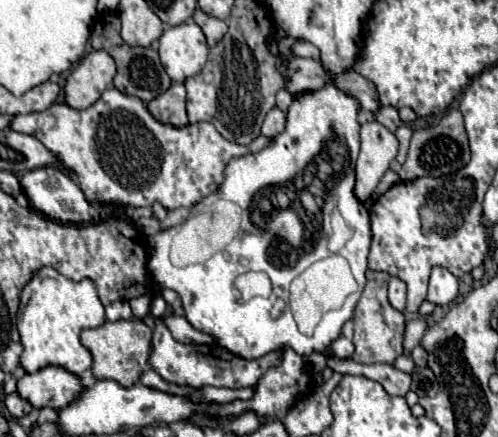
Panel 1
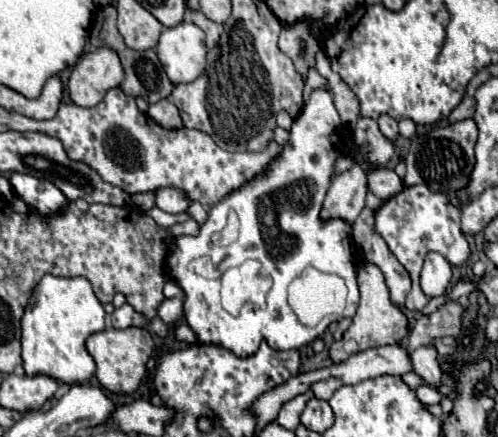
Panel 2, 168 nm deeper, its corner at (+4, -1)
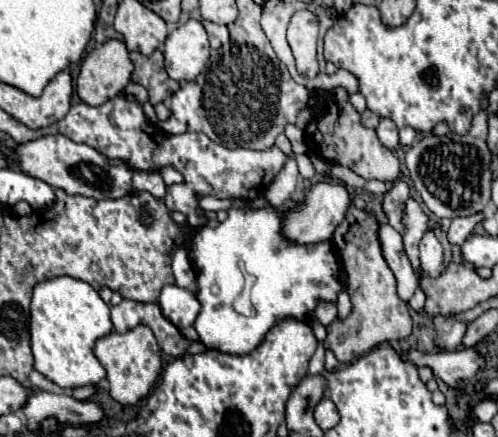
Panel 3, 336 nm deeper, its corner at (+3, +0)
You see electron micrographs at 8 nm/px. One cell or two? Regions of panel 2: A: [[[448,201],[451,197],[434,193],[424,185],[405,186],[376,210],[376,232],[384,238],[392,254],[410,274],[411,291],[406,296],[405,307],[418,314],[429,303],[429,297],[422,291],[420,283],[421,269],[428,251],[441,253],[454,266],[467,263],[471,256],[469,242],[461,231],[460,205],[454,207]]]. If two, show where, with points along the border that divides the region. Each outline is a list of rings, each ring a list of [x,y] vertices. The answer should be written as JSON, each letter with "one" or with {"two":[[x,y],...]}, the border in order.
{"A":"one"}

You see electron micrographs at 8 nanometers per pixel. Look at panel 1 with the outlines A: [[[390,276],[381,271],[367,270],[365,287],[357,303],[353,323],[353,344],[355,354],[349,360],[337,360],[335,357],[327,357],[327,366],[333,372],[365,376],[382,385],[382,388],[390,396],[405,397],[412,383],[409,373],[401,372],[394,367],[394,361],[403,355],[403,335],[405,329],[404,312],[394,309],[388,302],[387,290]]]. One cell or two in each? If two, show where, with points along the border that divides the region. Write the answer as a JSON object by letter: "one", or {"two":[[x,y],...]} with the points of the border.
{"A":{"two":[[350,359],[361,363],[381,362],[392,364]]}}

